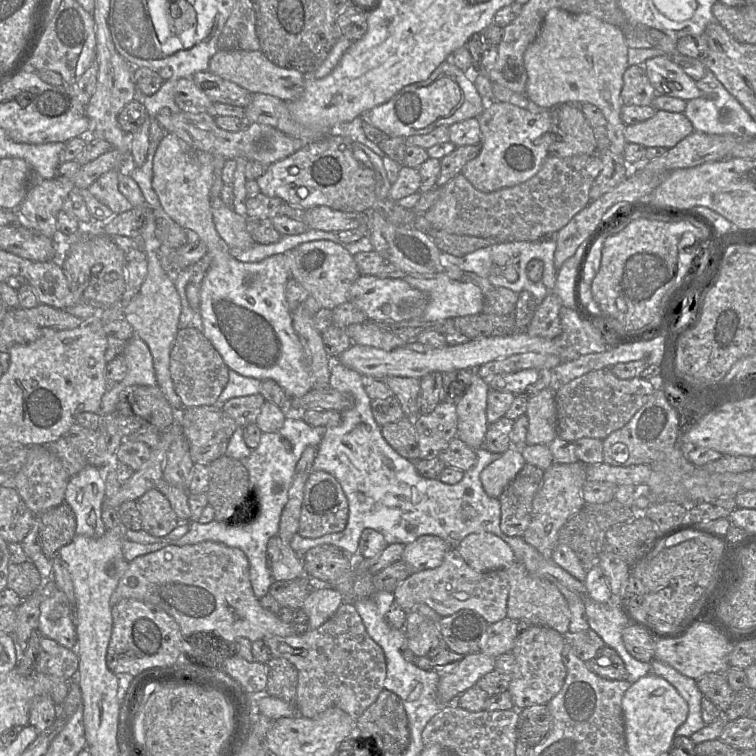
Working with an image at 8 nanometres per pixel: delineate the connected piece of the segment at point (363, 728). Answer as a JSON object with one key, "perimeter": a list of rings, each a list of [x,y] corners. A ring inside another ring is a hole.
{"perimeter":[[[383,689],[372,703],[356,720],[355,734],[366,740],[377,742],[381,754],[402,754],[411,741],[410,727],[402,700],[393,692]]]}

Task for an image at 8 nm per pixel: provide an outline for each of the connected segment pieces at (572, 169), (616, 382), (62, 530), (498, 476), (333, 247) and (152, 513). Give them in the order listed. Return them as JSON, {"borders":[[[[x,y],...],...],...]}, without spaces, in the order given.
{"borders":[[[[598,153],[565,158],[548,156],[541,169],[529,180],[490,193],[476,189],[462,173],[459,173],[440,187],[437,200],[424,215],[432,228],[449,233],[476,236],[495,242],[537,241],[555,236],[573,216],[588,205],[590,190],[601,169],[602,159]]],[[[610,368],[588,372],[555,392],[556,437],[574,442],[580,438],[605,439],[624,427],[654,392],[649,380],[641,377],[619,379]]],[[[65,502],[41,514],[44,525],[42,552],[54,557],[63,546],[69,544],[76,535],[76,517]]],[[[511,446],[508,450],[502,453],[499,459],[493,461],[482,470],[480,480],[484,491],[488,496],[498,499],[505,488],[526,464],[520,448],[521,447]]],[[[315,240],[304,242],[292,250],[291,278],[299,282],[321,308],[333,310],[349,301],[349,289],[359,277],[354,256],[341,244]]],[[[156,488],[148,490],[139,499],[142,530],[154,537],[164,537],[180,523],[169,500]]]]}

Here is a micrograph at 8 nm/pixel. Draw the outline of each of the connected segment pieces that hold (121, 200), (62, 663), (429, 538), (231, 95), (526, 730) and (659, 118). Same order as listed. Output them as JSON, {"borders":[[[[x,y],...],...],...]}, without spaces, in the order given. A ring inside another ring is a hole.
{"borders":[[[[114,168],[100,176],[90,187],[91,194],[106,205],[114,215],[133,208],[119,190],[119,169]]],[[[45,636],[40,638],[40,653],[37,659],[38,672],[70,680],[79,665],[76,650],[68,649]]],[[[422,535],[412,543],[406,544],[401,560],[411,569],[412,573],[438,567],[450,545],[435,535]]],[[[209,70],[195,73],[192,79],[213,103],[222,102],[246,107],[252,100],[252,92]]],[[[547,704],[528,706],[519,710],[517,724],[518,739],[534,747],[543,741],[552,726],[552,718]]],[[[657,110],[650,119],[627,125],[624,136],[628,143],[670,149],[694,132],[684,113]]]]}

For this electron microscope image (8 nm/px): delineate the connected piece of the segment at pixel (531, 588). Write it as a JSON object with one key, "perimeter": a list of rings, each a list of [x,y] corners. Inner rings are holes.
{"perimeter":[[[514,561],[506,568],[509,582],[507,602],[507,617],[514,620],[524,620],[530,625],[552,628],[565,636],[569,633],[570,610],[568,602],[559,589],[550,581],[530,574],[525,566]]]}

